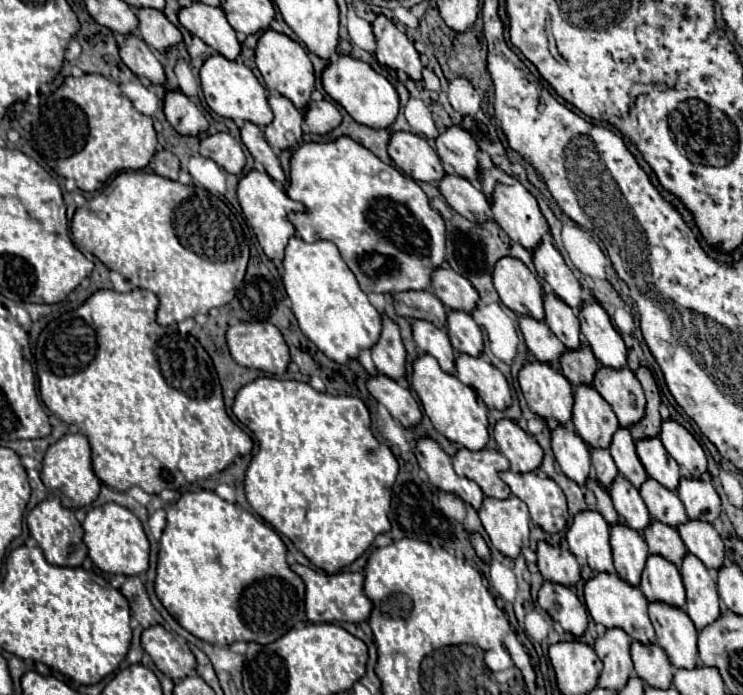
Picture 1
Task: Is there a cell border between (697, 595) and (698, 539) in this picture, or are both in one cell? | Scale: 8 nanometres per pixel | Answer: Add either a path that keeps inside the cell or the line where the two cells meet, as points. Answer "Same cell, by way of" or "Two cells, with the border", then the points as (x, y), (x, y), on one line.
Two cells, with the border (687, 553), (692, 553), (692, 555), (698, 557), (706, 566), (706, 569), (716, 573)

